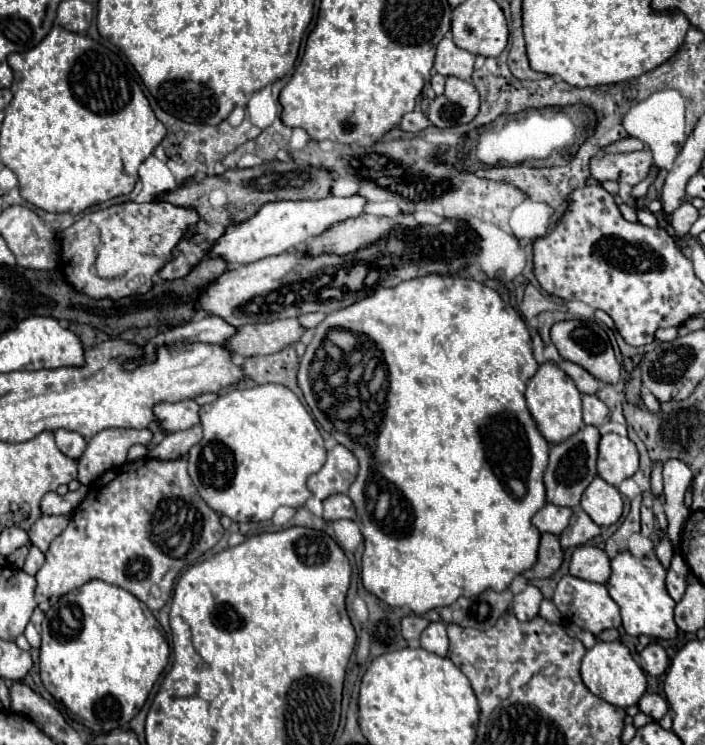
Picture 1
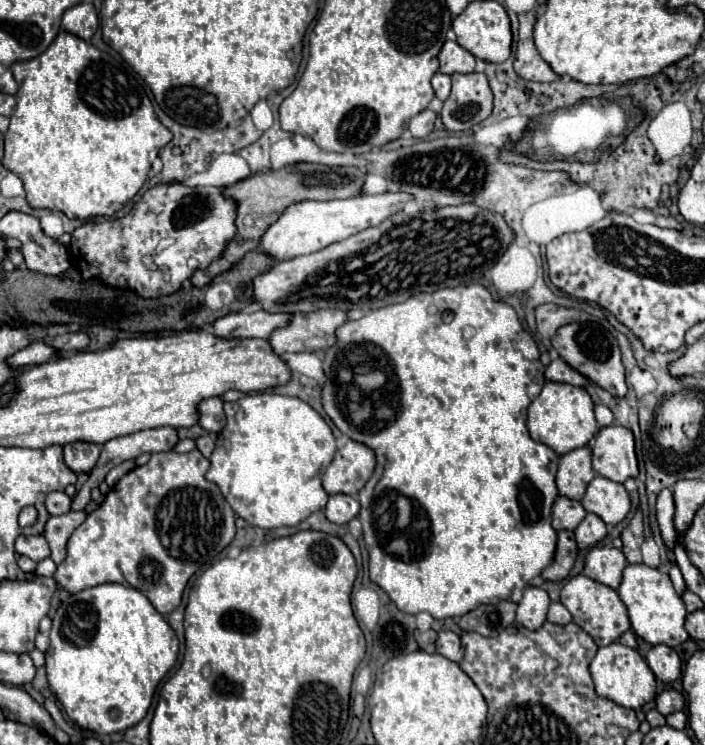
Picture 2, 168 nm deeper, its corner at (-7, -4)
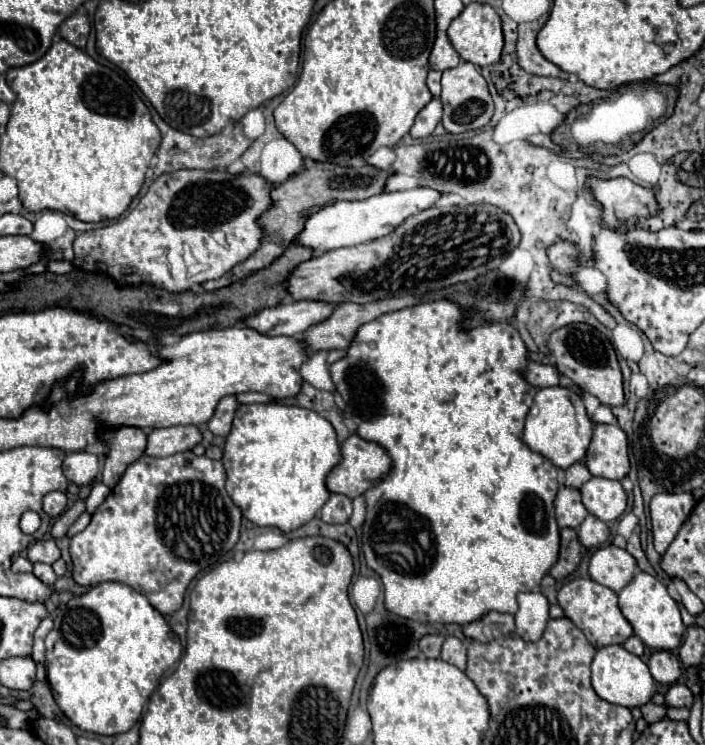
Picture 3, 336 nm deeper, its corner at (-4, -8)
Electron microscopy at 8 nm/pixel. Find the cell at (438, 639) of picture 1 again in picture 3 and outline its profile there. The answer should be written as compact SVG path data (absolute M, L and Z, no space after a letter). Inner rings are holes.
M447 637L445 643L443 643L443 649L441 649L441 659L463 671L465 663L467 663L465 643L461 639L457 639L457 637Z

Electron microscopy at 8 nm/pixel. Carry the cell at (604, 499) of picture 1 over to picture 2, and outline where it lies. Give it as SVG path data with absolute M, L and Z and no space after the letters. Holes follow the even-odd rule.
M596 475L588 483L582 505L588 513L596 513L606 525L618 525L630 511L630 497L622 483Z

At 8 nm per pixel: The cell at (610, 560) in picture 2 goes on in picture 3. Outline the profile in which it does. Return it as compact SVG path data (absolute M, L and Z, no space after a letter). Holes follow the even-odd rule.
M615 545L597 549L589 561L589 577L615 593L619 593L633 579L635 569L635 559L625 549Z

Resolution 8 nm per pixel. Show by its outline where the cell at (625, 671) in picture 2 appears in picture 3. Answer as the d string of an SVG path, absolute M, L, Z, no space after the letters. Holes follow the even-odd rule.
M609 645L601 647L591 663L591 683L595 693L613 705L621 705L627 709L643 707L651 701L651 697L657 693L655 679L651 677L647 665L633 653L629 653L623 645Z

